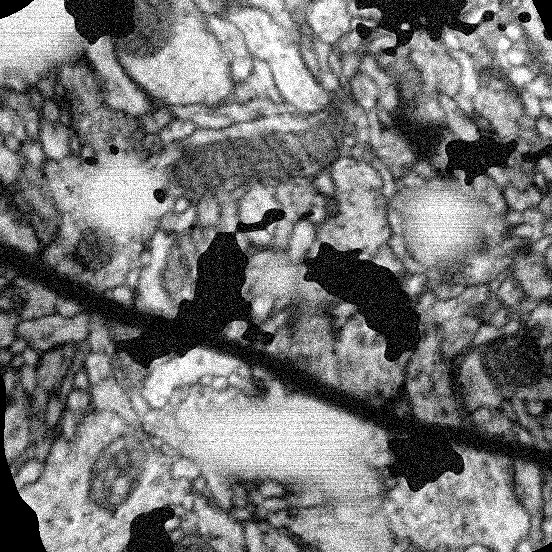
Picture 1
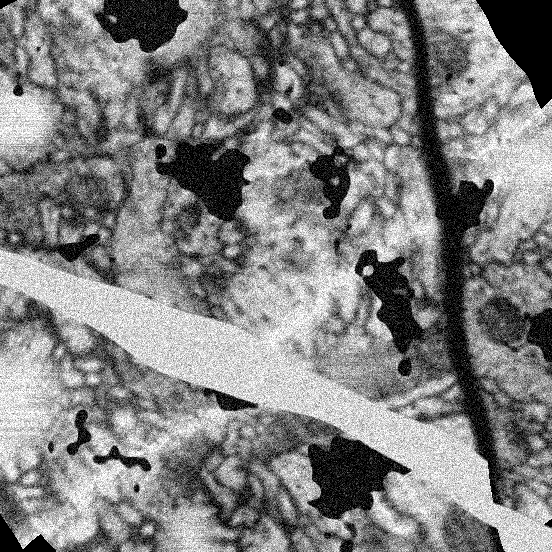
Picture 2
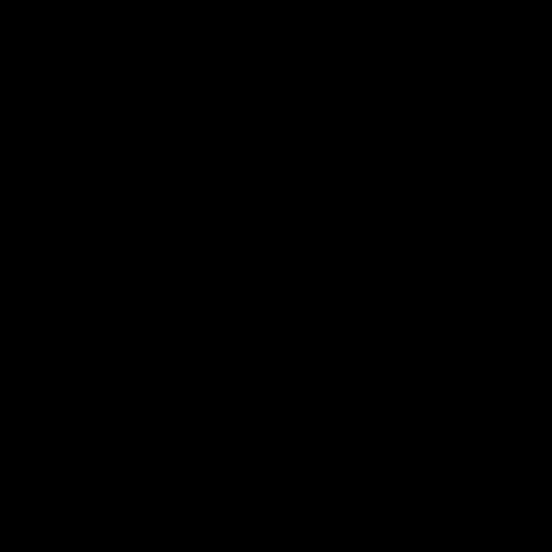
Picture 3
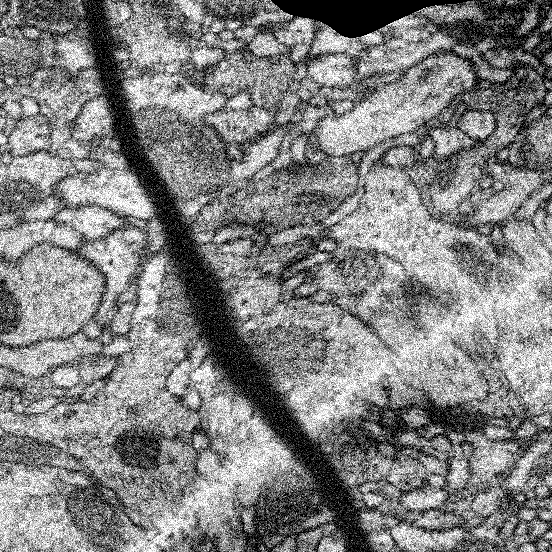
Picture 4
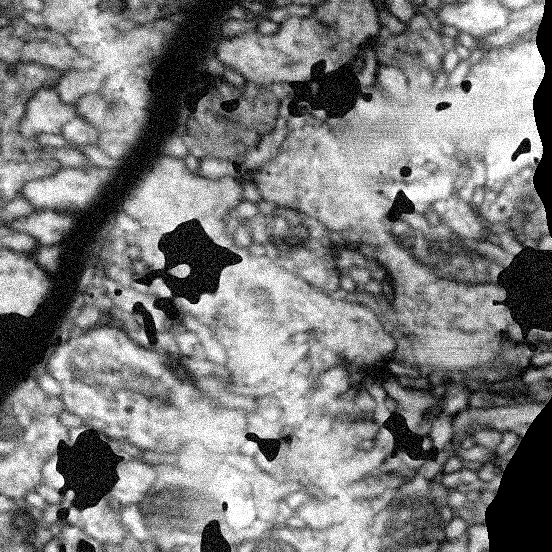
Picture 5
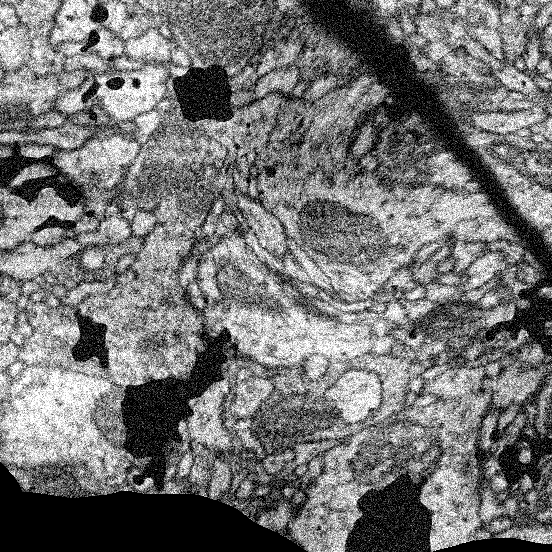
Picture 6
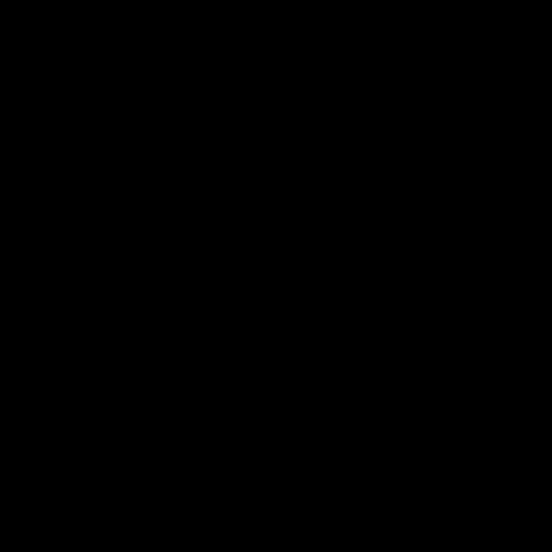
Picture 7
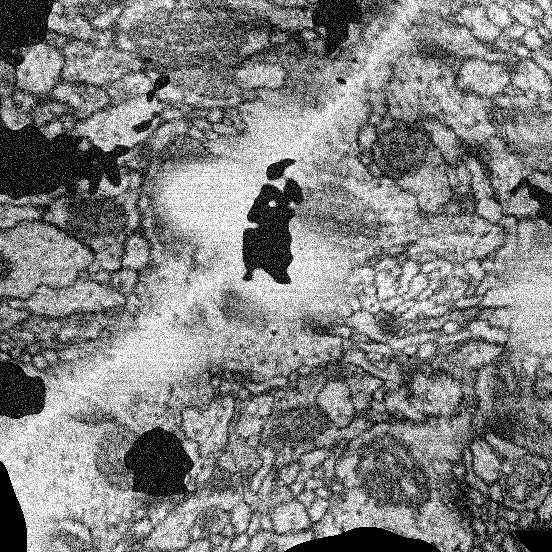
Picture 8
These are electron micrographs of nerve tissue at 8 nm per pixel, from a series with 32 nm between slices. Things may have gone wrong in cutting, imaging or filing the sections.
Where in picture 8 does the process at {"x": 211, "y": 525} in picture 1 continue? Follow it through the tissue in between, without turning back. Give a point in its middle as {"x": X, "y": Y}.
{"x": 443, "y": 394}

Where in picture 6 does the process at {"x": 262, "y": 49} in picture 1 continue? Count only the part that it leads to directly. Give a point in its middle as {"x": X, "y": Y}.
{"x": 125, "y": 95}

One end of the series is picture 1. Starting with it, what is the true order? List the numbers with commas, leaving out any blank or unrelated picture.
1, 2, 4, 5, 6, 8

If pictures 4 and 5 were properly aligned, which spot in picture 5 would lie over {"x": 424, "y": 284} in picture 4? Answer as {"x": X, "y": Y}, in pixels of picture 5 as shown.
{"x": 347, "y": 241}

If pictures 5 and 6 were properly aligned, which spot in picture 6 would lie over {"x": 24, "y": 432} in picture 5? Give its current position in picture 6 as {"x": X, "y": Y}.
{"x": 168, "y": 351}

